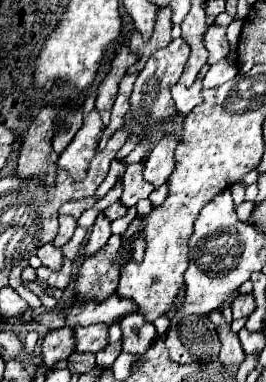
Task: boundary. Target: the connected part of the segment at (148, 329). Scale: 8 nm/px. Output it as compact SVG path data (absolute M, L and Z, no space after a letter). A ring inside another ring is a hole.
M128 314L120 320L122 350L134 356L142 356L154 342L156 330L140 314Z

